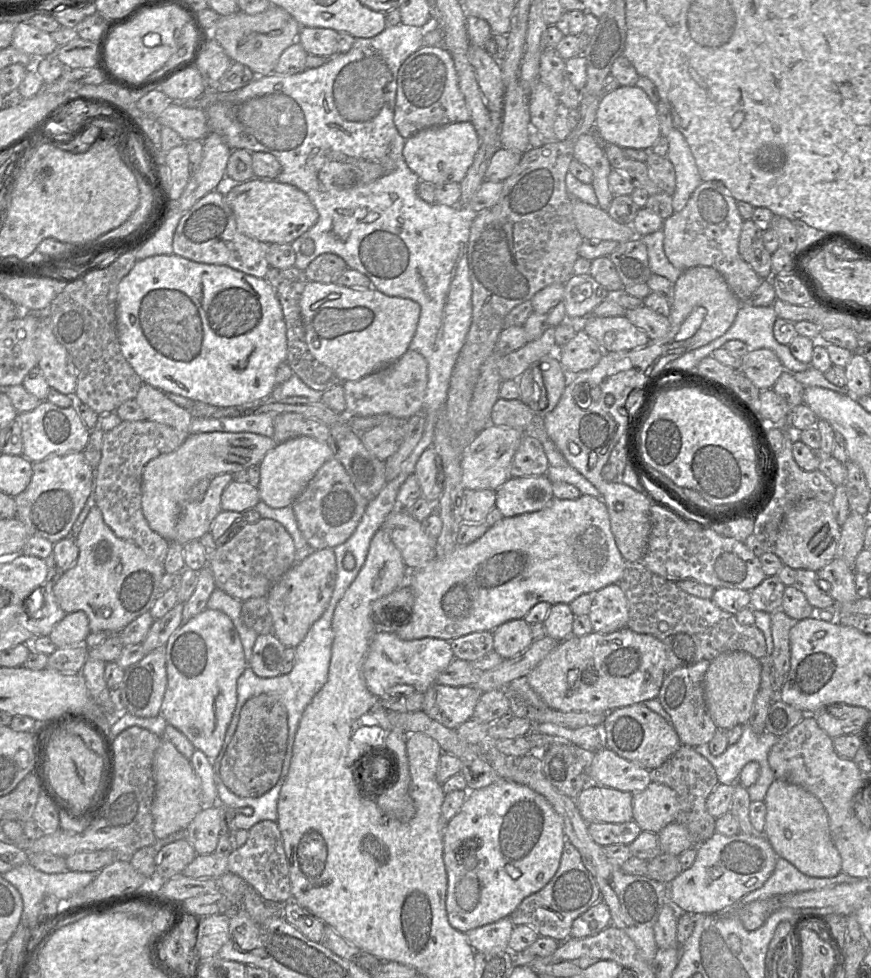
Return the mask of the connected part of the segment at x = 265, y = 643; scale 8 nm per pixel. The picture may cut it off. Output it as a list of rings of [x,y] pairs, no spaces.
[[[273,634],[258,635],[249,666],[261,678],[281,675],[286,647]]]

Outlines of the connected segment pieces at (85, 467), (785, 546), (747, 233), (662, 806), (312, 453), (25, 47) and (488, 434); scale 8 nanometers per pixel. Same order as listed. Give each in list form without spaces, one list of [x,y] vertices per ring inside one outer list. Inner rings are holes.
[[[84,452],[53,455],[33,463],[33,474],[27,488],[14,497],[16,516],[30,536],[56,543],[72,534],[73,525],[93,492],[95,471]]]
[[[807,499],[793,505],[783,516],[774,553],[792,569],[818,571],[835,558],[840,539],[832,503]]]
[[[752,220],[743,221],[739,253],[762,280],[770,280],[772,277],[772,254],[764,247],[762,230]]]
[[[651,782],[643,791],[633,794],[633,821],[644,832],[660,832],[675,822],[678,811],[677,793],[662,783]]]
[[[301,436],[277,444],[259,463],[259,497],[271,508],[291,506],[305,489],[318,469],[333,457],[328,443],[318,442],[310,437]]]
[[[20,22],[15,25],[11,45],[34,59],[55,53],[59,47],[51,33],[31,26],[27,22]]]
[[[489,424],[461,452],[461,484],[465,490],[496,491],[510,476],[514,454],[526,432]]]

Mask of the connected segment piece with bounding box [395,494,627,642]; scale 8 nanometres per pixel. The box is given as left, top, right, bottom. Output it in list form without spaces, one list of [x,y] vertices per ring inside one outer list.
[[[586,494],[577,499],[553,498],[544,509],[503,517],[473,543],[456,544],[446,557],[409,570],[405,584],[413,591],[414,604],[408,622],[395,634],[402,640],[430,637],[450,642],[473,632],[492,632],[507,621],[523,619],[539,602],[570,604],[582,594],[594,594],[608,585],[618,584],[626,562],[617,547],[604,501]]]

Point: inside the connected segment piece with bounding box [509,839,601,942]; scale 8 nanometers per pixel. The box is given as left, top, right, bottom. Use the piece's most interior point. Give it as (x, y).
(551, 911)

